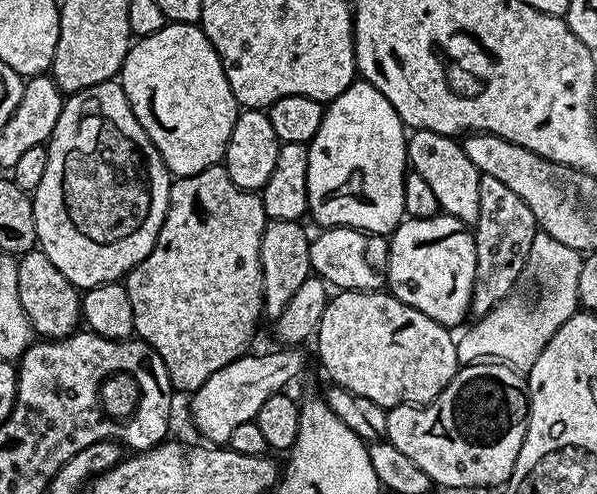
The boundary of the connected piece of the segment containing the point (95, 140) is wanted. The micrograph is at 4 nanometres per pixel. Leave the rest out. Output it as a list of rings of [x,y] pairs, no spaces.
[[[111,80],[92,84],[92,88],[84,88],[80,92],[69,95],[63,101],[60,120],[56,120],[56,128],[52,132],[46,151],[48,152],[48,169],[44,172],[44,180],[40,180],[40,184],[32,192],[36,236],[38,237],[37,245],[48,256],[48,260],[52,260],[52,264],[56,264],[56,268],[60,268],[60,272],[64,272],[64,276],[68,276],[68,280],[74,286],[89,288],[105,282],[119,281],[123,276],[130,273],[133,266],[145,260],[148,252],[152,252],[152,248],[156,244],[156,236],[164,224],[164,216],[168,212],[170,183],[172,181],[172,175],[166,169],[160,152],[144,132],[140,120],[136,120],[136,116],[128,104],[128,96],[124,92],[121,81]]]

